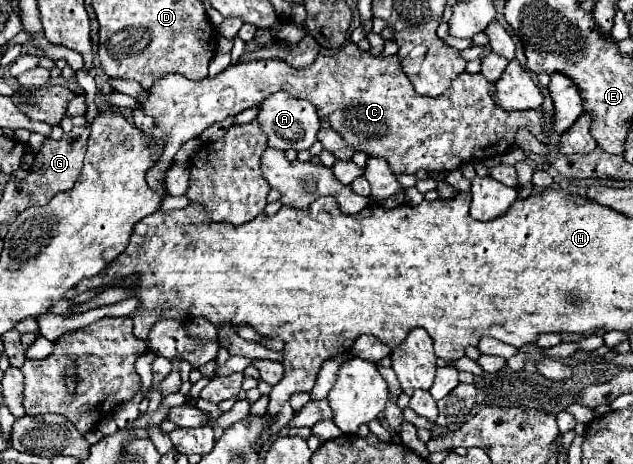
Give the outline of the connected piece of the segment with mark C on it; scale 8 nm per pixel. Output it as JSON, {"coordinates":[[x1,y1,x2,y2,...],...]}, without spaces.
{"coordinates":[[346,43,336,55,318,55,314,63,304,69,296,69,280,59,268,59,236,63,216,77,202,81,168,75,148,89,148,97,138,99,140,107,132,111,132,117,138,129,166,143,160,163,148,173,148,183,156,191,164,191,162,175,182,143,200,137,200,133,216,121,260,105,268,95,278,91,310,101,318,109,318,115,326,117,346,143,370,157,386,159,396,175,414,175,418,169,446,173,472,159,506,153,514,145,518,127,526,127,538,141,548,139,540,111,504,111,496,107,496,103,492,103,492,87,482,73,470,75,464,71,440,97,422,97,412,89,396,55,374,57,360,51,356,43]]}

